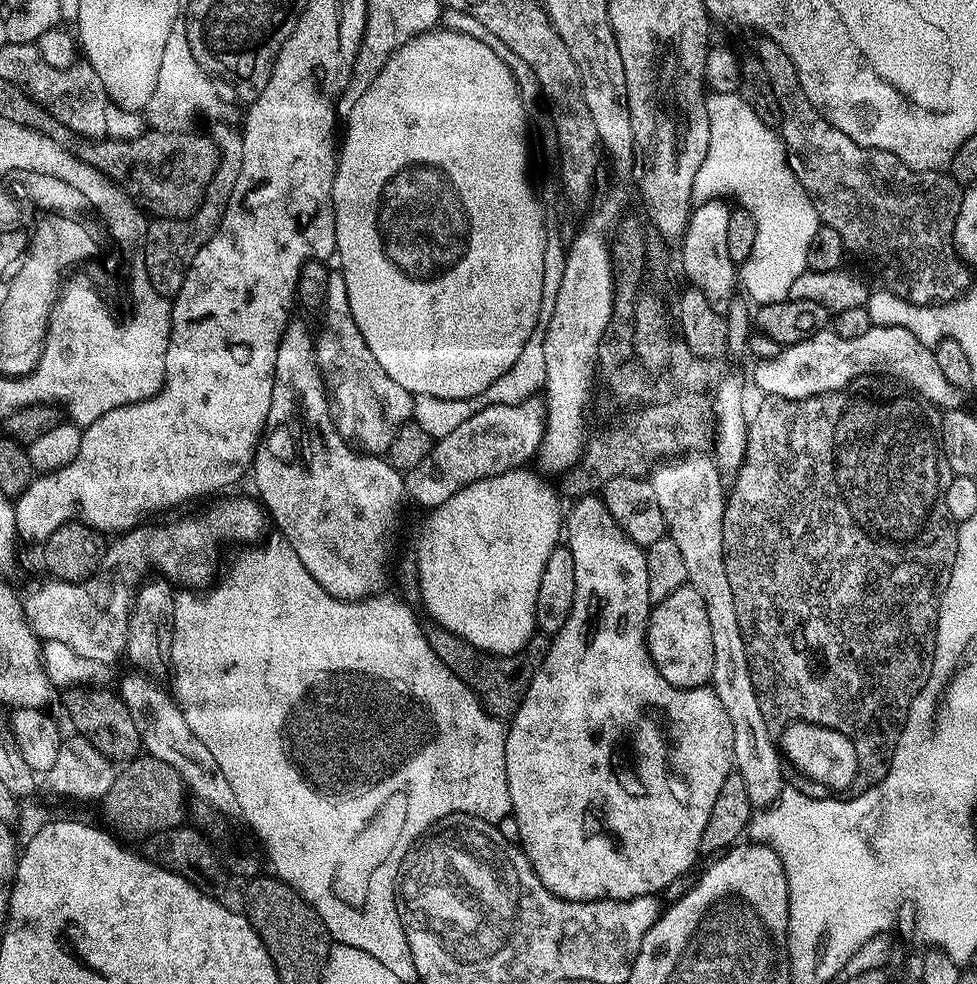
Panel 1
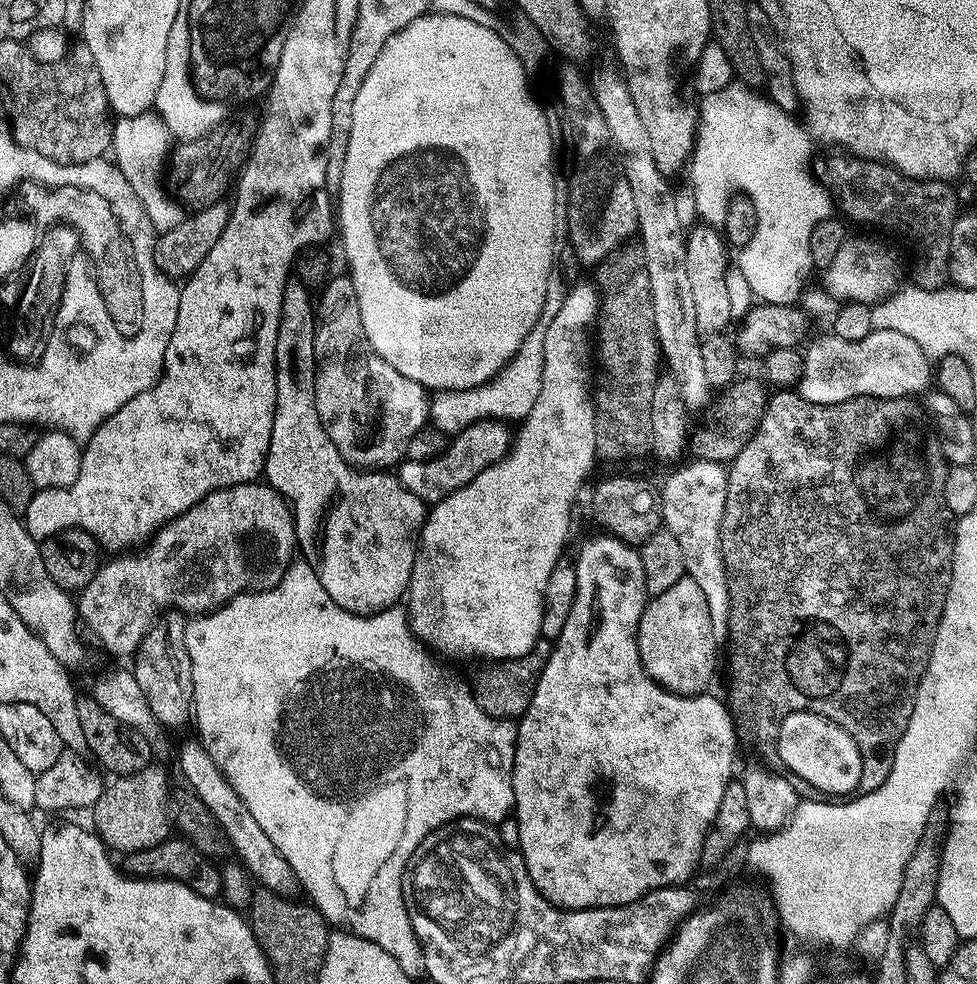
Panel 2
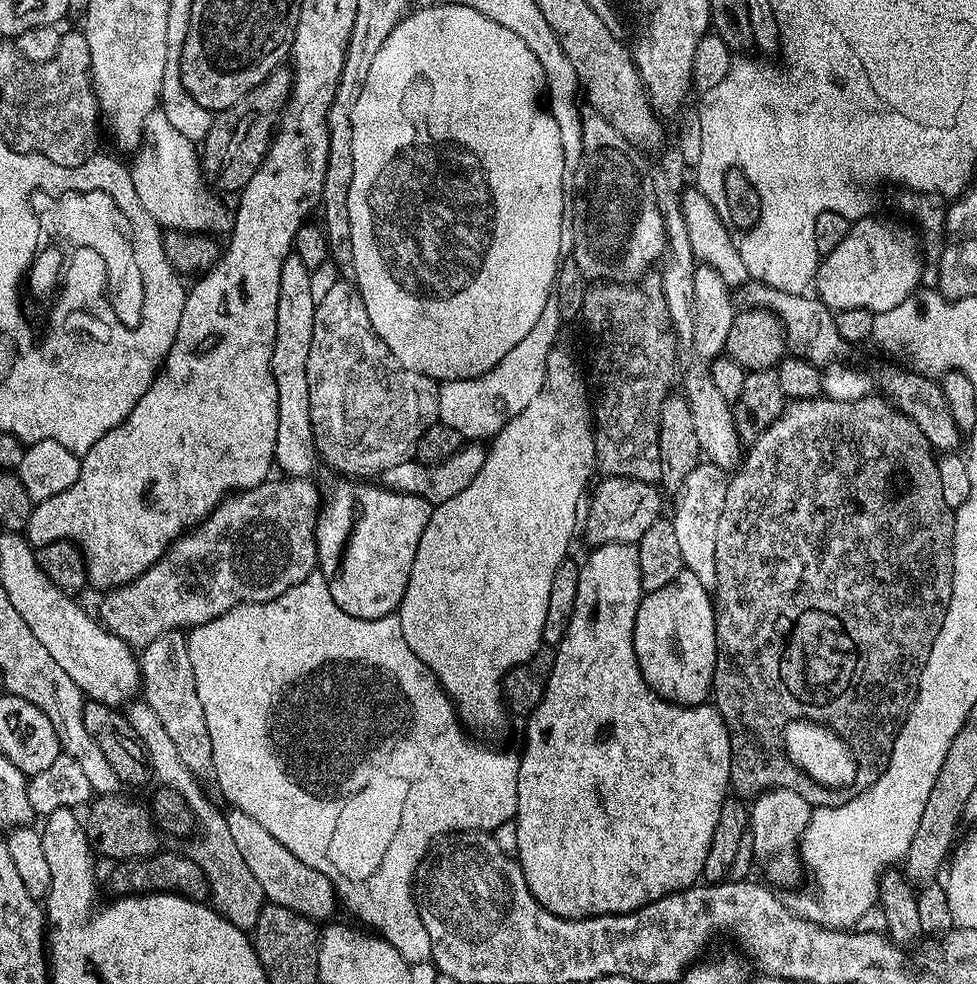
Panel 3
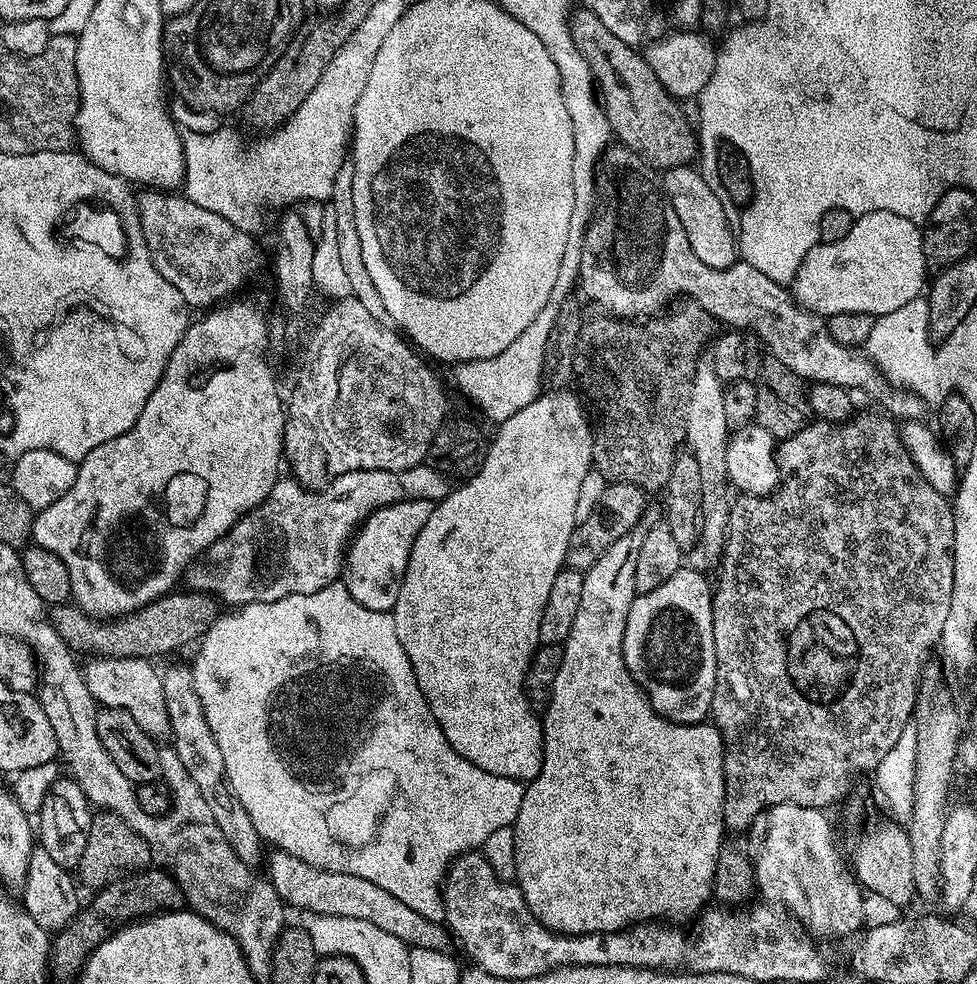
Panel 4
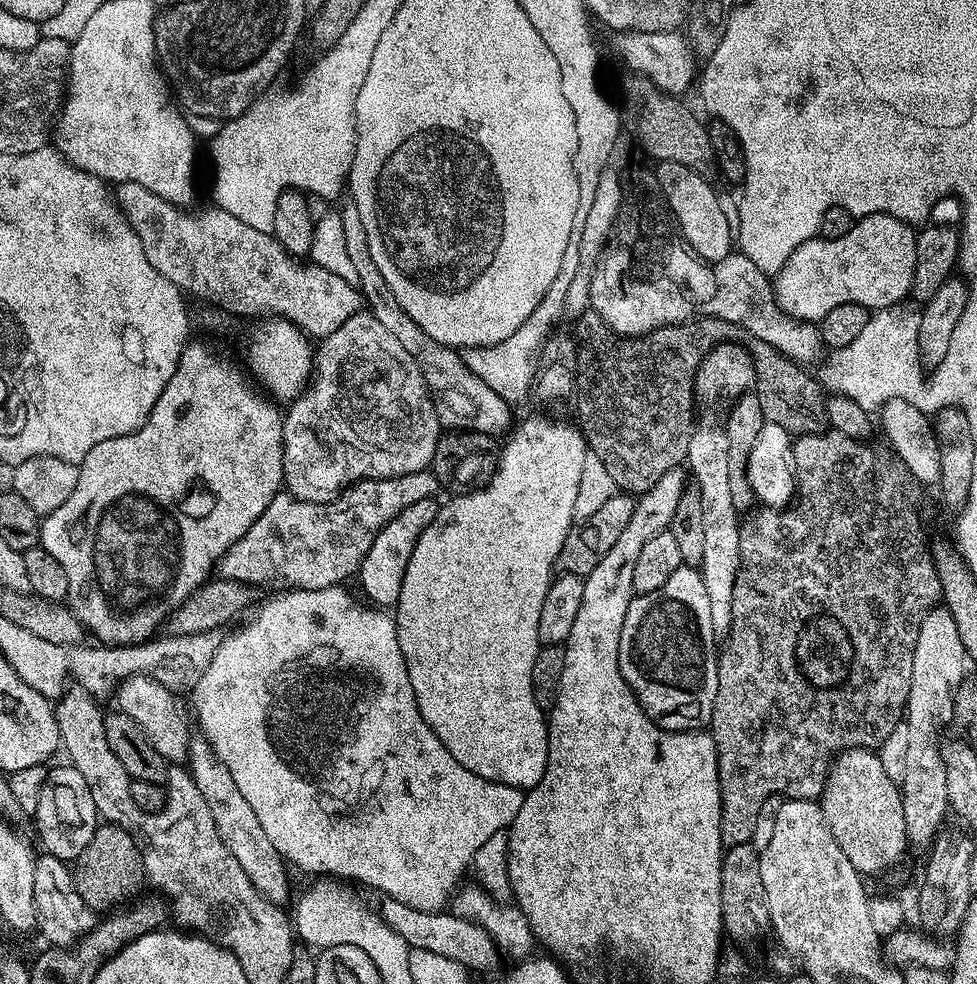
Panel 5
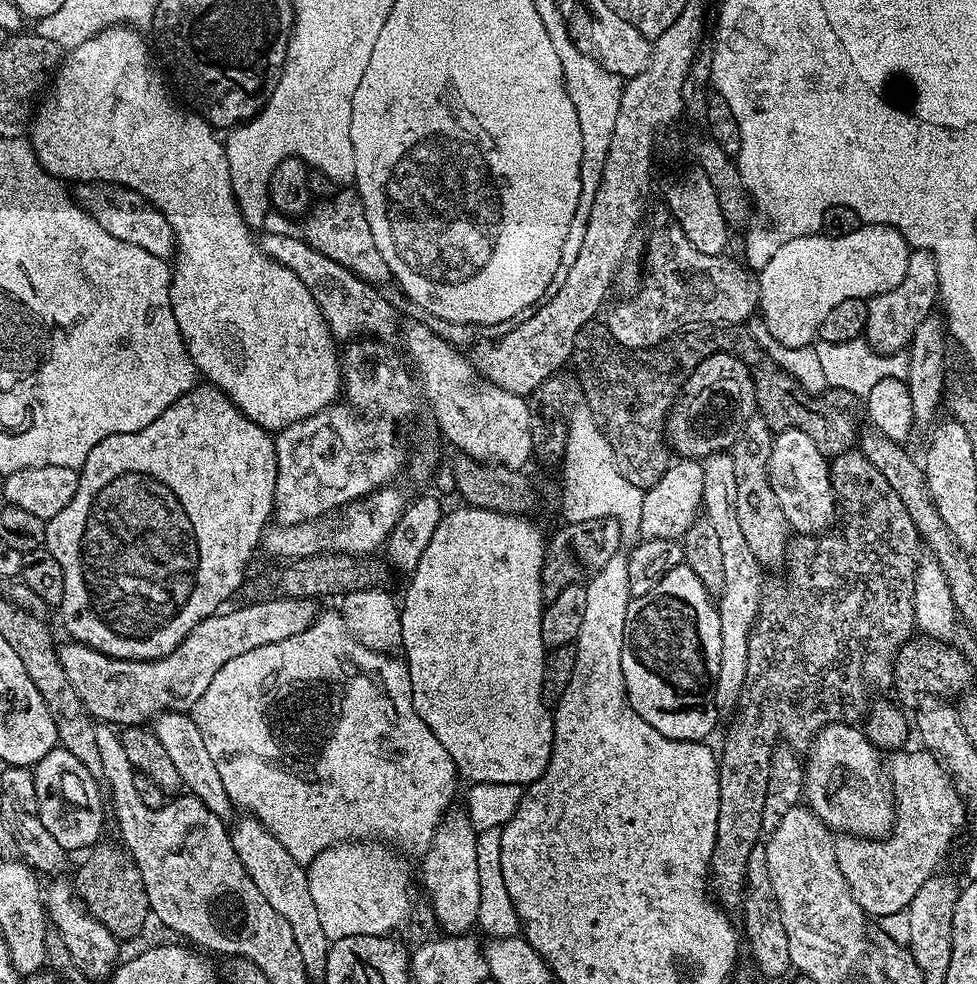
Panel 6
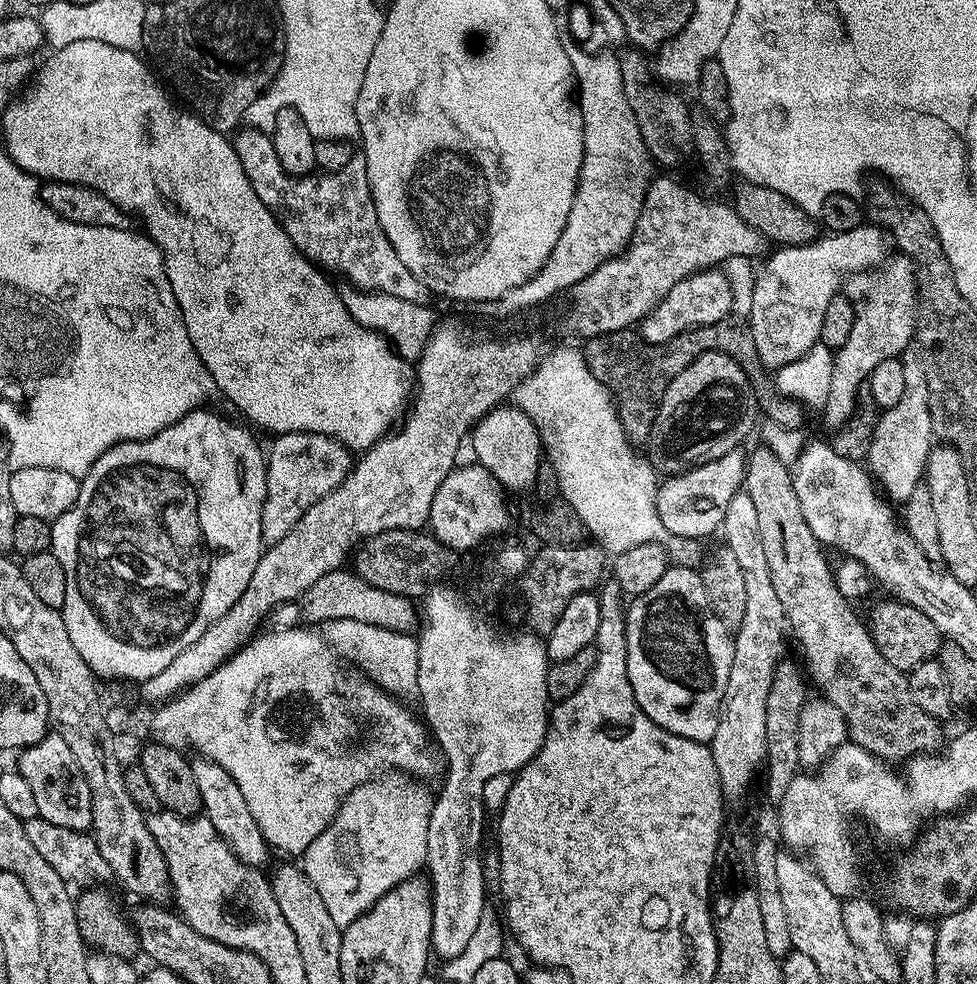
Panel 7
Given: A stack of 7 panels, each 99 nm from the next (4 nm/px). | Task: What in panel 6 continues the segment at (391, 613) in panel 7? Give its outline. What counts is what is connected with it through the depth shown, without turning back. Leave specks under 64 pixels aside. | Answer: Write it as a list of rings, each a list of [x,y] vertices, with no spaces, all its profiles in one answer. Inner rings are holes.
[[[277,595],[274,600],[260,600],[257,604],[244,604],[233,612],[221,610],[214,616],[207,616],[184,641],[170,654],[157,660],[123,660],[102,654],[85,644],[67,642],[60,644],[58,655],[60,664],[66,670],[66,678],[76,688],[80,701],[87,709],[89,716],[109,726],[140,726],[151,721],[162,712],[191,713],[196,707],[198,698],[206,694],[206,686],[210,686],[210,678],[230,662],[230,658],[238,658],[238,654],[246,654],[250,650],[258,650],[258,646],[266,646],[270,642],[282,642],[282,638],[290,638],[300,634],[312,625],[318,615],[315,599],[300,599]]]

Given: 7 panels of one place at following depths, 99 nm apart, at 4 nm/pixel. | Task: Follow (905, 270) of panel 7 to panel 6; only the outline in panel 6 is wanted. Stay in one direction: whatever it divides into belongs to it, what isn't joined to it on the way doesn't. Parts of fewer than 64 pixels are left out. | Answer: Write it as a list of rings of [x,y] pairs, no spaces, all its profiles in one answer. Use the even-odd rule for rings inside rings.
[[[913,248],[908,254],[906,278],[894,286],[894,290],[879,292],[868,300],[868,317],[864,327],[864,336],[875,352],[903,353],[914,338],[914,330],[927,316],[933,315],[936,296],[941,295],[938,278],[938,262],[934,254],[924,248]]]

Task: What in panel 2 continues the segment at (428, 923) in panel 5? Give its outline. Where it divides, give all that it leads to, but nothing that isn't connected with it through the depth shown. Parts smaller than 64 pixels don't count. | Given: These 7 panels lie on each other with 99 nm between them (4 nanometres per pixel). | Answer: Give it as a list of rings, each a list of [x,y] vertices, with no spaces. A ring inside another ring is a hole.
[[[192,738],[181,746],[180,753],[176,756],[176,764],[184,775],[183,783],[192,789],[195,796],[202,798],[202,802],[206,802],[206,810],[210,810],[210,814],[218,818],[218,826],[226,830],[226,838],[230,838],[233,853],[237,857],[240,855],[239,863],[247,868],[248,875],[253,881],[259,887],[269,888],[275,892],[295,893],[292,891],[297,891],[298,888],[296,876],[290,870],[288,863],[276,853],[276,847],[270,842],[270,838],[266,838],[266,830],[262,830],[262,826],[254,822],[254,814],[246,810],[246,802],[238,798],[234,786],[230,786],[222,770],[218,770],[214,758],[210,758],[210,754],[199,739]]]

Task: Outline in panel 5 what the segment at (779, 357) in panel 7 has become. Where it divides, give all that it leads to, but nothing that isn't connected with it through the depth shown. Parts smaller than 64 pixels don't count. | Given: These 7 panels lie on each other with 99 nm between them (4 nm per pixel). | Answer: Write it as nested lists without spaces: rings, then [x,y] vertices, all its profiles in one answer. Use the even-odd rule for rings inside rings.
[[[890,214],[861,216],[853,223],[850,234],[842,234],[842,238],[813,238],[798,246],[774,277],[776,301],[786,314],[809,322],[826,318],[842,302],[854,302],[870,310],[889,308],[909,299],[915,261],[913,225]]]

